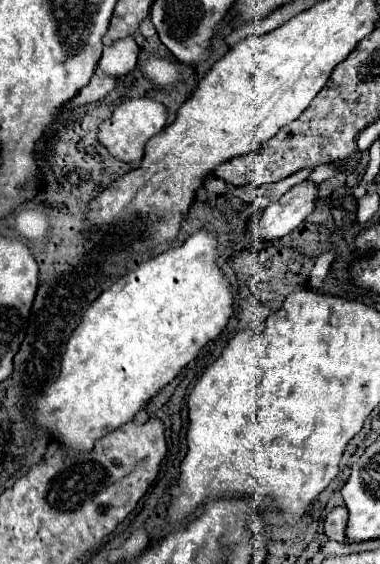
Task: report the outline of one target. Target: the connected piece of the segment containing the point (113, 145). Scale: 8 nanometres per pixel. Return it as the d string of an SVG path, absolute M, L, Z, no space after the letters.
M140 97L140 99L128 99L124 103L120 103L112 117L108 121L104 121L104 125L100 125L100 133L98 133L98 141L120 161L130 163L132 167L138 167L144 151L146 151L146 143L150 137L154 137L156 133L160 133L166 127L166 119L168 119L168 109L166 105L162 105L160 101L154 101L150 97Z

